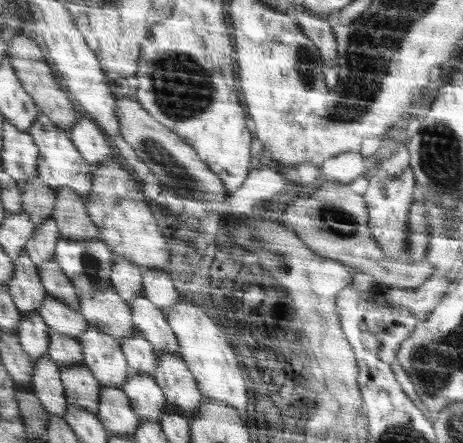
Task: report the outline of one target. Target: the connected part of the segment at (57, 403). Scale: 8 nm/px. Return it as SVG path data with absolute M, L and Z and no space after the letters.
M49 354L36 363L35 369L34 390L36 394L42 399L51 415L64 417L69 403L63 387L62 369Z

